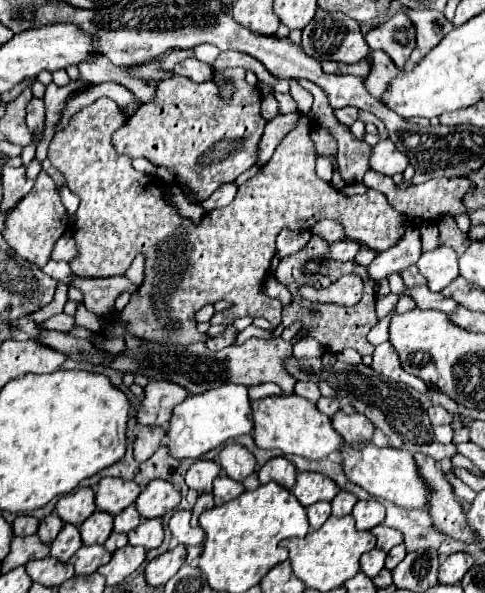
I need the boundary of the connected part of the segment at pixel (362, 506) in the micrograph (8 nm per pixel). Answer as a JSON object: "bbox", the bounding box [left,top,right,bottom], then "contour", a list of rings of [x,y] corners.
{"bbox":[352,500,384,530],"contour":[[[378,500],[358,502],[352,510],[352,516],[356,518],[356,528],[358,530],[372,530],[380,522],[384,522],[384,506]]]}

